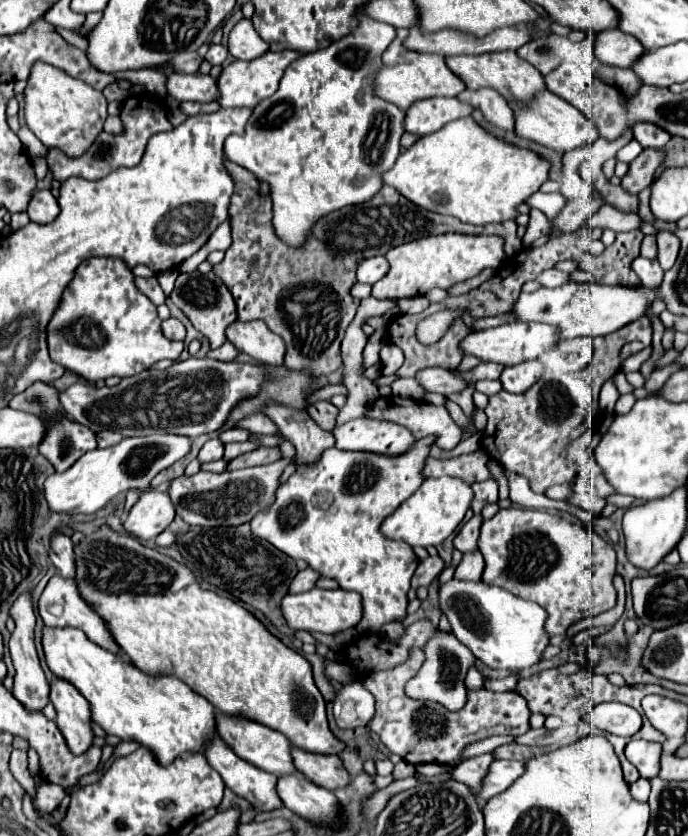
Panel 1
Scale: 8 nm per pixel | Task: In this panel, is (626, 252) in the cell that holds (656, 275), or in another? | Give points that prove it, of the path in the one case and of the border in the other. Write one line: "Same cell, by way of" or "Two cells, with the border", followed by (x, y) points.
Two cells, with the border (640, 256), (637, 259), (634, 259), (634, 262), (632, 263), (632, 269), (640, 278), (641, 284)

